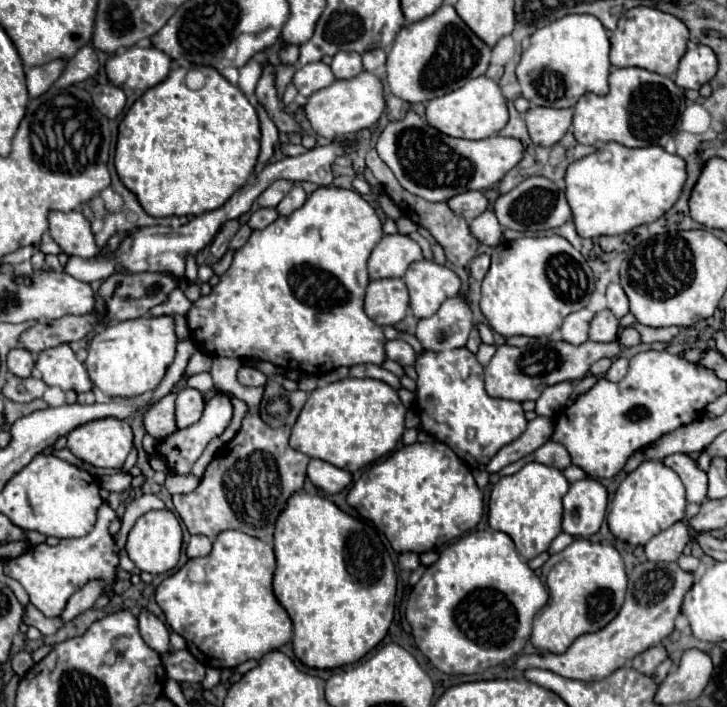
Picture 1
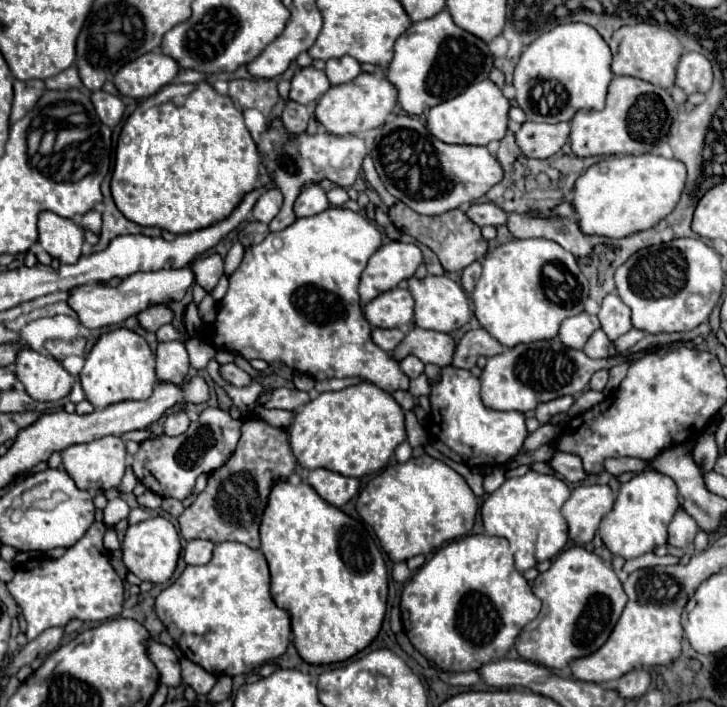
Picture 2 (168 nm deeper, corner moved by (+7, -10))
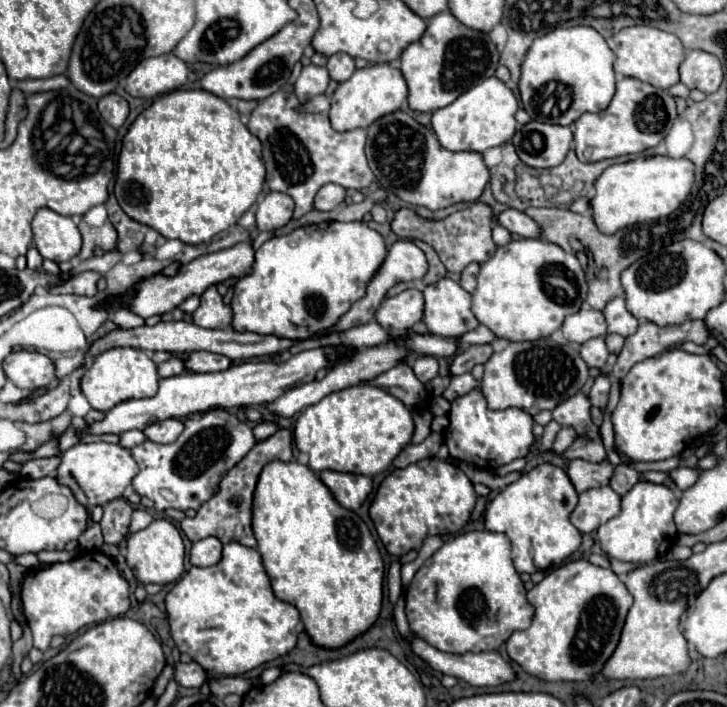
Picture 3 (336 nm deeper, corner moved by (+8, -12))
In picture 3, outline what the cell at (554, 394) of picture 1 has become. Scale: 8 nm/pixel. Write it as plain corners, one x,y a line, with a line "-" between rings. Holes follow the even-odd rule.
582,392
570,396
552,410
552,418
562,426
572,426
580,436
596,440
600,436
598,426
590,418
590,400

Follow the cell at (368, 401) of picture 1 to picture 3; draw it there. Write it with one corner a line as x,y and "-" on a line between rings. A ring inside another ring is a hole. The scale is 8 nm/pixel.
356,384
324,396
318,404
302,410
296,420
294,440
300,452
308,454
312,472
336,470
350,474
382,474
398,452
410,444
414,422
410,410
388,392
370,384

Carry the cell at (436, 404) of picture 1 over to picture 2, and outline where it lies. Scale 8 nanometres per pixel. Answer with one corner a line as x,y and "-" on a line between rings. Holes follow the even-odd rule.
445,366
441,382
431,384
431,388
433,388
431,418
435,420
435,424
429,424
429,432
435,438
443,440
451,450
455,450
467,466
471,468
503,466
521,452
523,442
529,436
523,412
497,412
485,408
479,396
479,378
475,378
469,370

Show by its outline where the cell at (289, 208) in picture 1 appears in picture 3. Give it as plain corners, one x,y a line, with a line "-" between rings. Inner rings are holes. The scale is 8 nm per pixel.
326,184
314,196
314,210
334,210
346,198
346,190
338,184

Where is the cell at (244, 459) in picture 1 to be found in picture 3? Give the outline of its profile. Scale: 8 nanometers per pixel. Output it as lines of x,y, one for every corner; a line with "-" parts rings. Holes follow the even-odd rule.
284,428
276,430
276,434
272,434
270,438
256,442
254,448
220,480
218,492
208,502
204,502
200,506
196,516
184,518
180,522
180,528
188,536
188,540
196,542
196,540
202,540
202,538
208,538
208,536
216,536
222,544
238,542
242,546
256,548
256,538
254,538
254,532
252,532
254,490
256,490
256,482
258,482
262,468
268,462
274,462
274,460
282,460
282,462
292,460
292,434

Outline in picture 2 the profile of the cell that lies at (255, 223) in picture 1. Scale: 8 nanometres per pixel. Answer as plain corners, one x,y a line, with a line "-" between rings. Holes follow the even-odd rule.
279,118
271,120
267,130
261,134
259,148
261,148
261,152
265,152
267,174
271,174
273,184
279,190
283,190
283,196
285,196
285,204
283,204
281,212
269,224
271,232
285,230
287,226
291,226
297,220
297,216
293,212
293,204
295,204
295,200
301,194
305,184
319,184
321,180
331,180
333,184
347,188
357,180
357,176
361,172
363,158
367,156
365,138
359,138
353,134
335,136
335,134
329,134
325,130
319,130
317,134
303,132
299,136
293,136
293,134
285,132
285,126

